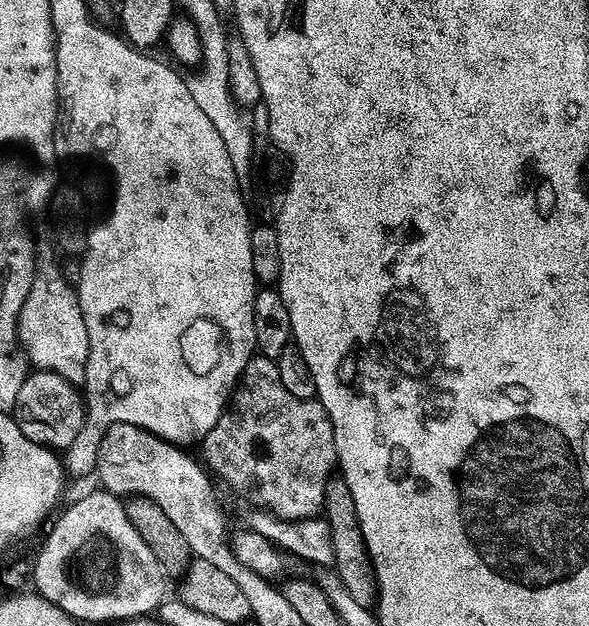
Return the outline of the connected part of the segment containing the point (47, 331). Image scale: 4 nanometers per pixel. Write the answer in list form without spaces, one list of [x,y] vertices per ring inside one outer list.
[[[37,264],[36,274],[30,287],[30,295],[26,295],[26,303],[22,303],[22,311],[16,320],[16,339],[24,356],[37,370],[45,373],[62,375],[71,385],[80,387],[84,383],[84,364],[88,358],[88,336],[86,323],[80,306],[80,296],[66,278],[60,274],[56,265]]]

